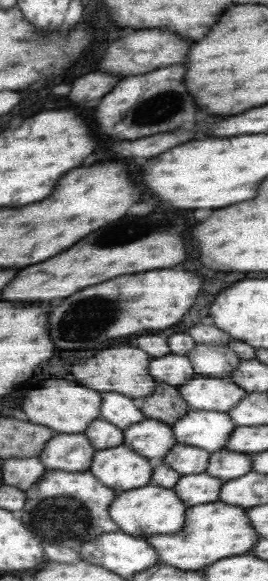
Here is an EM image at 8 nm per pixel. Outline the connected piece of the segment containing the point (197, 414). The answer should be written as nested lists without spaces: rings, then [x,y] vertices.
[[[190,409],[171,427],[178,443],[213,453],[224,448],[236,424],[228,413]]]

